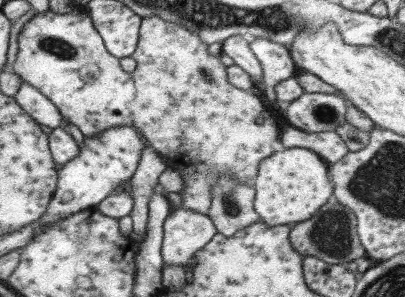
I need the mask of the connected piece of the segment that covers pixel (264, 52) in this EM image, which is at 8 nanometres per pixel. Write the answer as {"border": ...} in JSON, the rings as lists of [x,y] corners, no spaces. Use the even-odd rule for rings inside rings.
{"border":[[[258,38],[251,43],[251,48],[263,66],[265,96],[273,105],[277,97],[277,85],[281,81],[290,79],[296,73],[297,64],[289,47],[268,38]]]}

